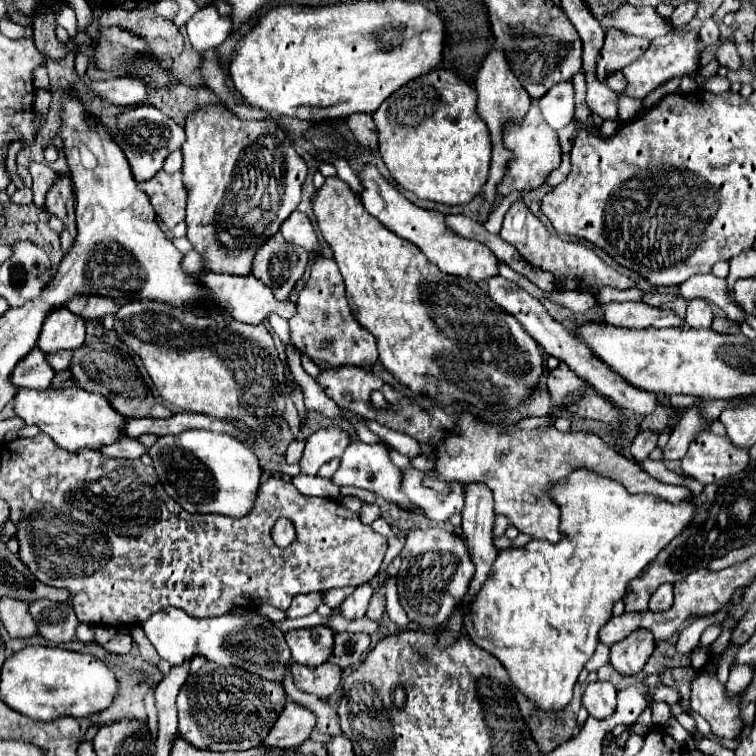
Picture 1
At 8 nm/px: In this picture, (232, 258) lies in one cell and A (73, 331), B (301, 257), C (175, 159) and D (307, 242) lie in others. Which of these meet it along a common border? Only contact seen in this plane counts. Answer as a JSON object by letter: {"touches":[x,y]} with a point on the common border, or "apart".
{"A":"apart","B":{"touches":[258,248]},"C":{"touches":[182,160]},"D":{"touches":[285,219]}}

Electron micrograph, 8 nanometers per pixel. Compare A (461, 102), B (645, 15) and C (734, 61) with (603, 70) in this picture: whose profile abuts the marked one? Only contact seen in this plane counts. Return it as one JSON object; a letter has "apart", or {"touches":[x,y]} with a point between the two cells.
{"A":"apart","B":{"touches":[629,34]},"C":"apart"}

